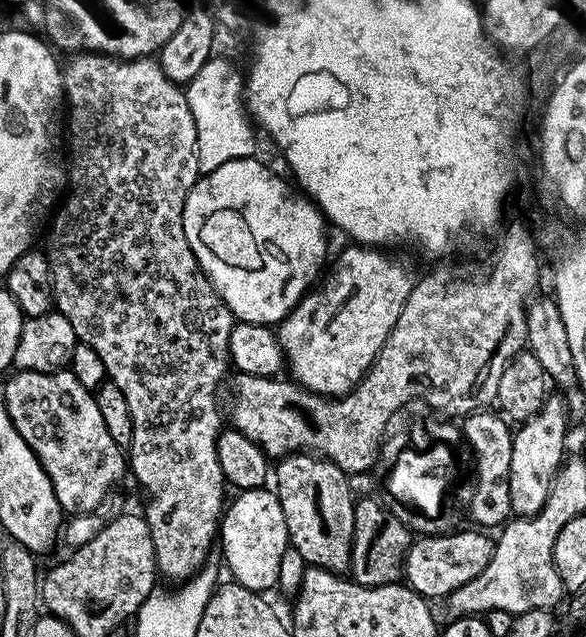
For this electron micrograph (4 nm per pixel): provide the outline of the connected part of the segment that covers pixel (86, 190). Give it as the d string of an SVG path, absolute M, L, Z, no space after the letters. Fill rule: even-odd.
M79 52L67 60L70 61L67 64L65 61L62 68L62 90L65 107L70 107L70 121L67 119L64 124L68 133L68 191L65 193L66 205L53 213L55 216L50 224L50 237L44 245L46 261L50 267L54 304L57 311L62 312L68 322L72 322L72 330L78 335L79 341L92 346L92 350L100 354L100 362L104 362L109 383L120 386L128 401L134 427L128 449L128 468L132 476L134 472L140 487L154 492L146 504L144 517L151 528L157 571L170 580L185 582L202 569L206 557L215 547L224 505L228 500L228 485L220 470L220 458L216 456L216 442L224 427L224 412L223 409L222 412L218 409L218 387L226 376L226 368L231 367L228 338L236 323L236 317L222 300L222 295L199 268L196 254L192 254L192 246L188 246L188 238L184 234L184 202L200 175L196 122L192 122L192 110L188 110L185 91L167 78L157 59L119 60L116 56L104 56L101 52Z

